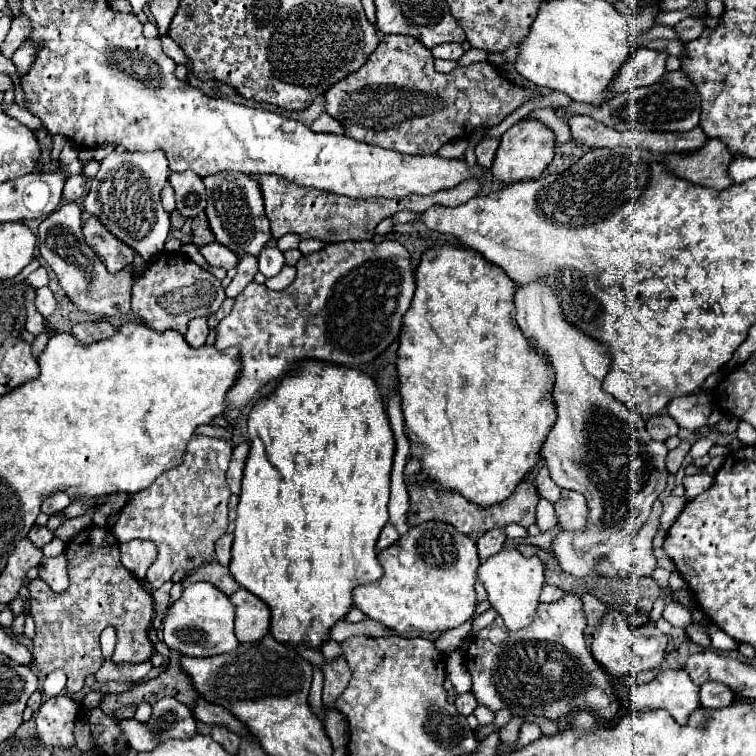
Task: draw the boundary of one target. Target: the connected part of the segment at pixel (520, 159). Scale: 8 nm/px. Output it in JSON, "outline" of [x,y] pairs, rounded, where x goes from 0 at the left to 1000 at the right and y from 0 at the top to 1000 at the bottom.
{"outline":[[[688,157],[661,184],[661,194],[648,221],[653,242],[659,239],[667,245],[677,245],[677,242],[701,239],[701,237],[714,234],[733,208],[733,192],[735,192],[733,176],[725,168],[720,168],[714,160],[706,160],[706,157]]]}

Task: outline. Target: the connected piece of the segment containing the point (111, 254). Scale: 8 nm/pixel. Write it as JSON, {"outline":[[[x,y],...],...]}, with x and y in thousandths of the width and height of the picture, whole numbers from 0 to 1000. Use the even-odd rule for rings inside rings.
{"outline":[[[124,287],[114,290],[108,308],[114,313],[116,327],[138,345],[146,361],[164,356],[180,337],[177,332],[172,332],[172,327],[167,327],[167,321],[151,316],[151,311],[146,311],[146,306],[140,306],[140,300],[135,300],[135,295]]]}

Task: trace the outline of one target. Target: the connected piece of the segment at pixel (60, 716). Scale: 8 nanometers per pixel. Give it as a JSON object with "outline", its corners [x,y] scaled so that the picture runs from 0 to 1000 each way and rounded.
{"outline":[[[90,919],[61,925],[48,946],[48,975],[58,983],[58,988],[79,993],[95,991],[101,985],[98,964],[103,943],[106,933]]]}

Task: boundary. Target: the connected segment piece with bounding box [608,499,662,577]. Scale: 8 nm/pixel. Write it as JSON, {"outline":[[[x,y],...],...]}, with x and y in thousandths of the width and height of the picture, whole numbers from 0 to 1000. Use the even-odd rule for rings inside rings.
{"outline":[[[868,660],[860,687],[849,694],[849,700],[839,708],[839,713],[833,718],[817,721],[812,731],[804,734],[804,742],[823,763],[828,761],[852,763],[860,761],[862,753],[868,750],[868,739],[862,737],[862,713],[868,708],[873,679],[876,679],[876,665],[873,660]]]}

